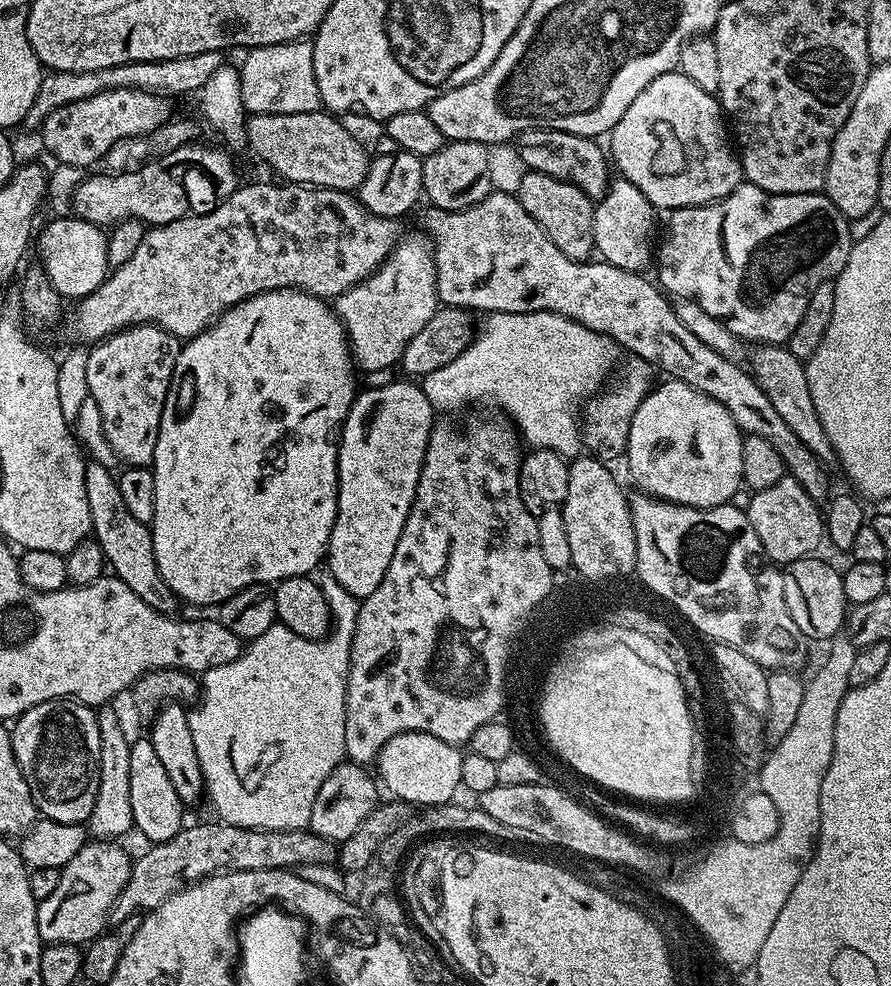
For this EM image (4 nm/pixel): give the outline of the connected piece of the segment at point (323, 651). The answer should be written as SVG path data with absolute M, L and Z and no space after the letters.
M324 574L319 577L320 588L326 594L326 602L330 606L332 615L332 631L320 640L302 638L294 634L285 624L279 622L270 626L266 634L258 634L258 638L247 641L234 662L226 662L226 666L214 666L210 671L203 673L202 687L198 692L198 703L188 713L190 738L194 738L194 750L198 750L198 766L200 776L204 780L206 800L212 803L219 819L226 824L242 826L243 828L261 828L263 832L298 832L308 828L310 810L314 806L314 798L318 798L318 790L326 778L330 778L330 770L334 770L345 759L344 743L346 742L346 694L348 693L348 663L352 639L356 629L356 619L360 609L360 600L351 596L342 586L338 586L336 579Z

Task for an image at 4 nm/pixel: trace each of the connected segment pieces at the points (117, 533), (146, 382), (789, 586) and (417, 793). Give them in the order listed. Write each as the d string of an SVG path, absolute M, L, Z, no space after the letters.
M88 462L85 463L84 473L86 474L86 502L90 506L92 523L91 535L102 550L111 571L122 582L126 582L126 586L130 586L130 590L134 590L134 594L138 594L138 598L146 602L146 606L165 614L175 613L178 597L172 593L170 586L166 586L162 574L158 574L151 527L138 522L138 518L130 514L126 501L122 499L122 490L113 469Z
M139 324L106 337L89 351L86 358L88 394L98 402L102 430L106 430L106 442L114 446L117 461L134 468L151 465L166 394L181 347L181 341L166 330L153 324Z
M815 555L804 556L787 564L783 569L782 590L786 598L786 610L790 610L794 626L798 626L798 630L802 630L802 634L809 641L827 642L845 627L849 602L842 590L841 569L816 559Z
M403 732L395 735L379 752L376 769L381 785L397 801L420 808L449 803L461 787L461 758L463 753L455 745L425 732Z

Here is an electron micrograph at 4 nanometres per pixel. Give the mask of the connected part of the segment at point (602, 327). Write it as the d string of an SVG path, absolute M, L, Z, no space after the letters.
M511 191L489 192L482 202L478 202L469 208L443 212L441 208L425 207L424 228L432 241L432 253L436 263L436 299L441 305L449 308L462 308L475 310L477 313L491 314L494 312L553 312L562 314L598 334L608 336L621 349L629 348L631 355L638 360L645 360L648 364L658 366L671 379L681 380L694 390L722 402L726 410L734 418L734 422L740 428L741 433L749 436L761 436L778 450L782 458L787 475L792 476L810 494L810 498L817 502L829 499L828 472L825 465L812 451L804 445L782 422L778 410L770 403L770 398L762 394L755 376L751 371L739 368L736 360L728 360L718 350L710 350L710 346L698 339L695 334L690 334L686 326L678 318L675 307L670 303L669 297L655 283L647 280L647 275L630 270L619 269L600 258L588 260L571 260L546 238L542 226L526 214L522 202L517 200Z

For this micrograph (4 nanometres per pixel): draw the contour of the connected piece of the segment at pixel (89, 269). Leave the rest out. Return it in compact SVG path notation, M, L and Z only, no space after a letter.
M72 214L57 215L52 218L52 221L41 232L39 229L38 244L39 240L39 263L43 264L50 282L54 286L54 290L58 290L60 297L68 298L68 296L72 296L71 298L79 298L81 296L89 296L94 290L98 290L98 286L103 280L108 279L110 275L110 265L107 258L108 236L101 225L78 220Z

